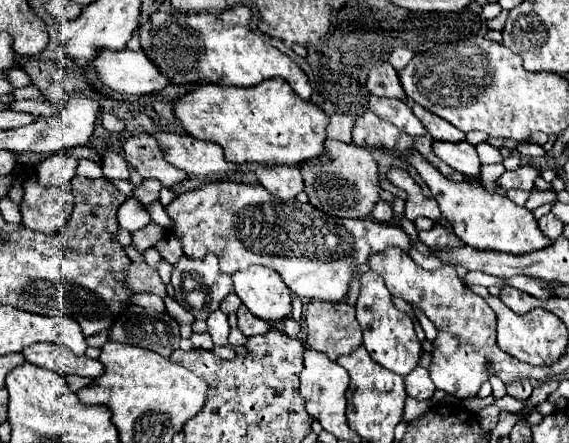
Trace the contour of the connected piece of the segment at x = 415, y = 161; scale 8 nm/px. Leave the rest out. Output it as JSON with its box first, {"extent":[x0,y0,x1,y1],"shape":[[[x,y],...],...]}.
{"extent":[405,154,553,254],"shape":[[[407,154],[405,158],[409,158],[409,162],[417,168],[423,182],[431,188],[433,198],[439,202],[439,208],[445,214],[445,218],[451,222],[455,234],[471,248],[527,254],[527,252],[535,252],[553,244],[551,238],[541,232],[535,216],[527,208],[517,206],[509,202],[509,198],[503,198],[499,194],[489,196],[489,192],[485,192],[483,184],[479,182],[447,180],[445,176],[441,176],[439,170],[435,170],[429,162],[425,162],[421,154]]]}

